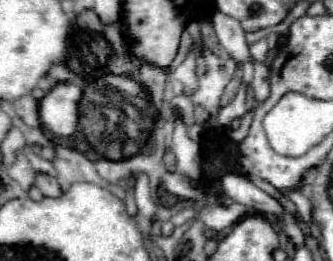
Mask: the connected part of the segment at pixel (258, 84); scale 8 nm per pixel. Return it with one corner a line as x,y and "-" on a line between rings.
256,62
254,70
254,80
252,80
252,90
256,102
264,102
270,96
270,86
268,86
268,66
262,62

